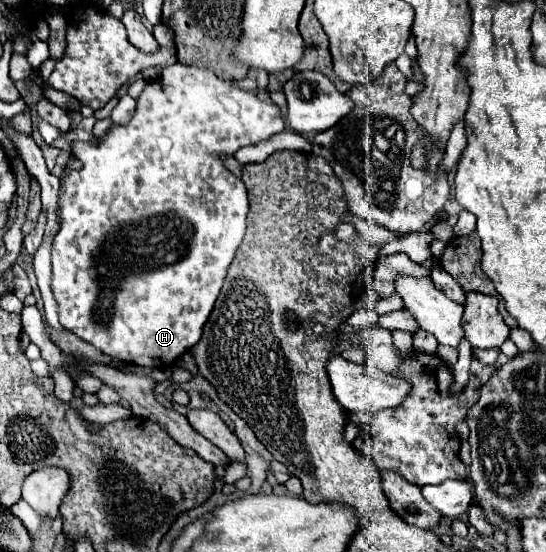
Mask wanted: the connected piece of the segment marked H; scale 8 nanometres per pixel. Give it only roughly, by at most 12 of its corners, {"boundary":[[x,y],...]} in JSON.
{"boundary":[[197,66],[65,180],[51,288],[125,364],[193,348],[285,130]]}

